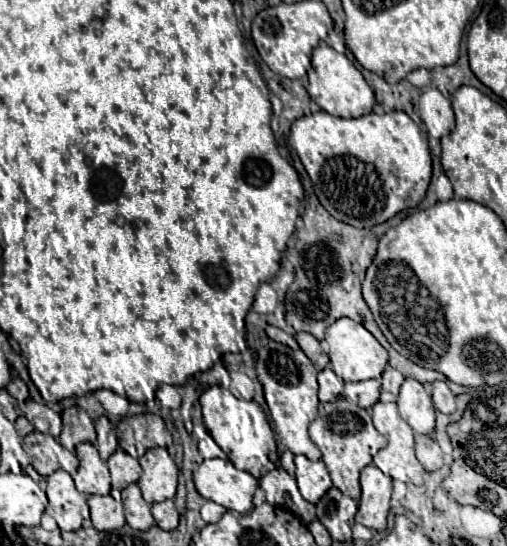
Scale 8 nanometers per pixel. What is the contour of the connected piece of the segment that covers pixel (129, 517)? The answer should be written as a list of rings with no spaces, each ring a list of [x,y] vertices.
[[[130,484],[122,490],[122,504],[124,504],[126,522],[134,530],[148,530],[150,526],[154,526],[154,516],[150,512],[150,506],[142,500],[138,484]]]

